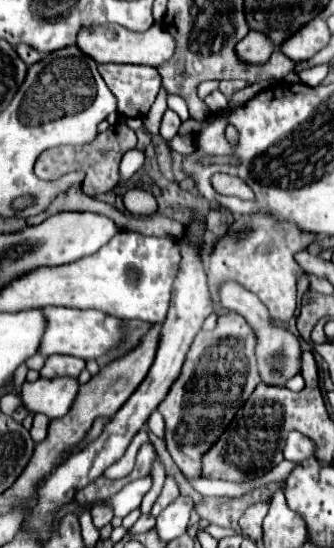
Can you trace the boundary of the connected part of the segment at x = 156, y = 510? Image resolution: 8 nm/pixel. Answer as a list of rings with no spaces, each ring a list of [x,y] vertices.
[[[166,477],[166,483],[164,483],[164,487],[152,507],[151,514],[154,515],[154,517],[158,517],[178,495],[180,495],[180,493],[178,493],[176,481],[174,481],[172,477]]]

